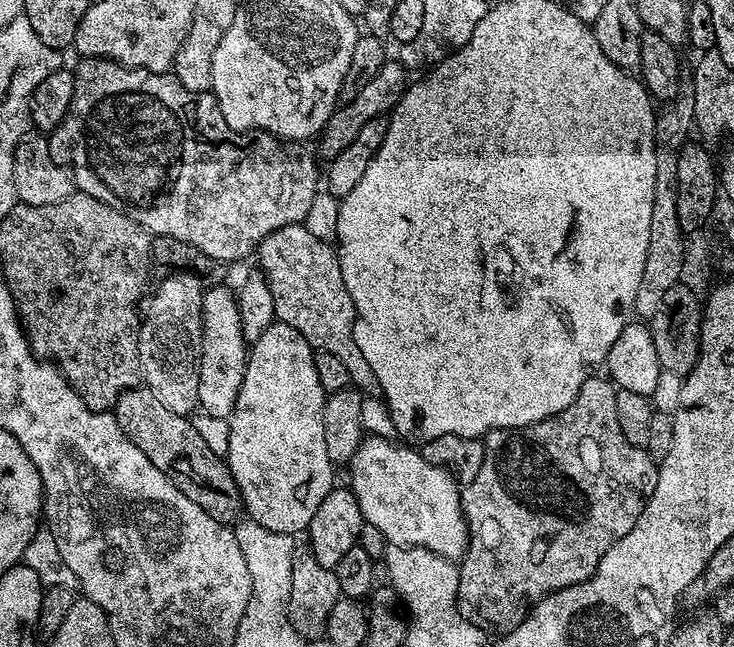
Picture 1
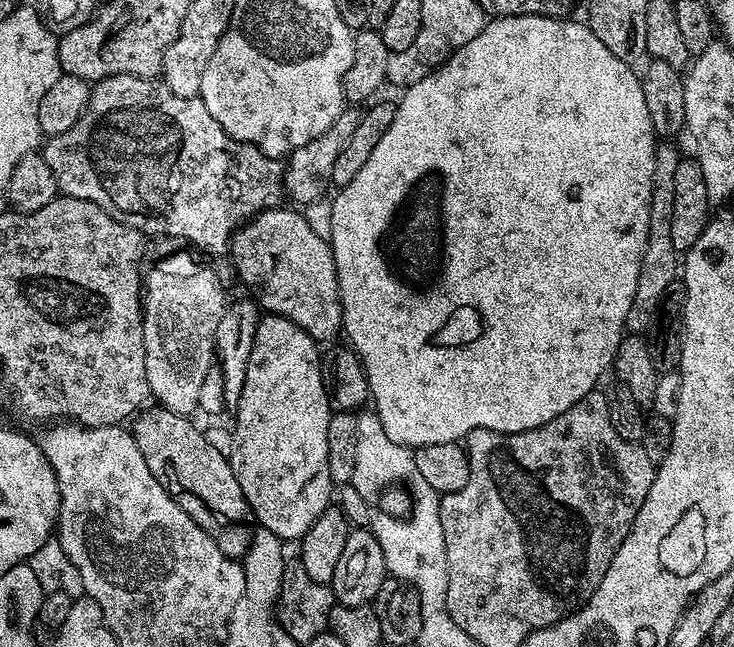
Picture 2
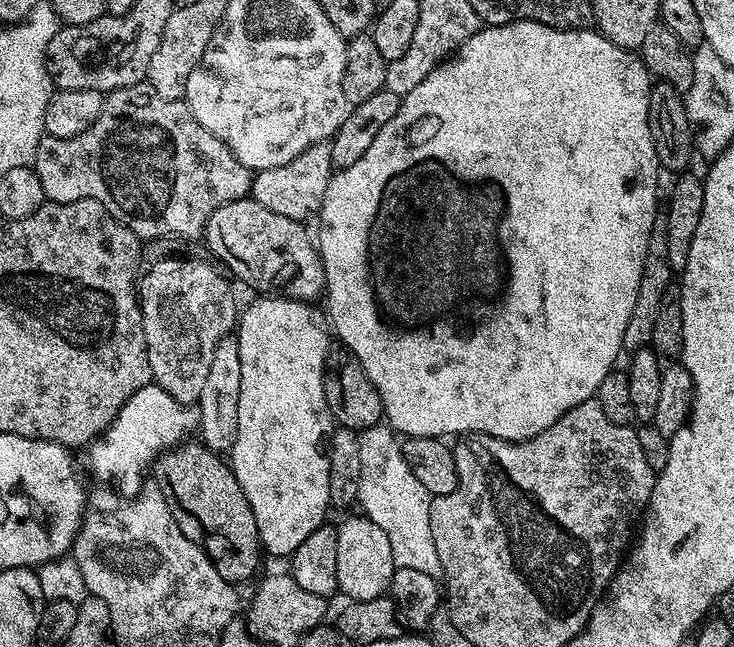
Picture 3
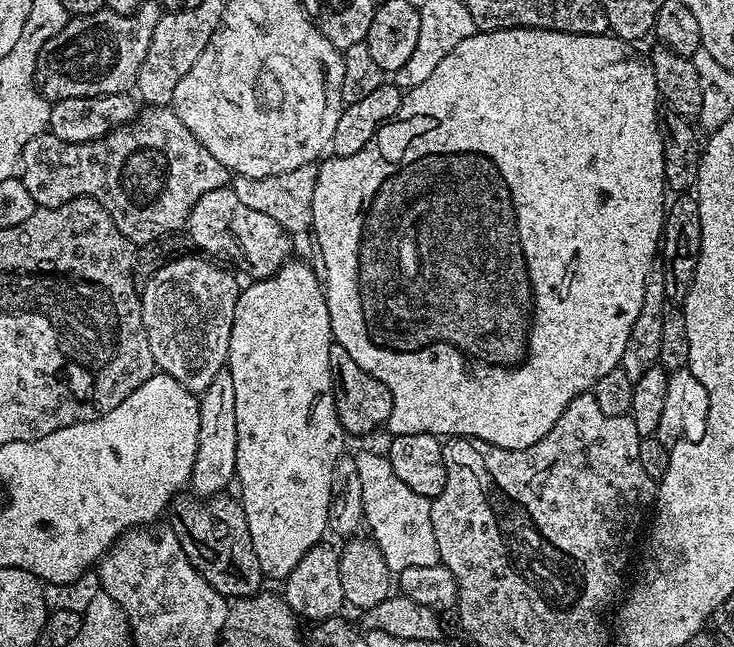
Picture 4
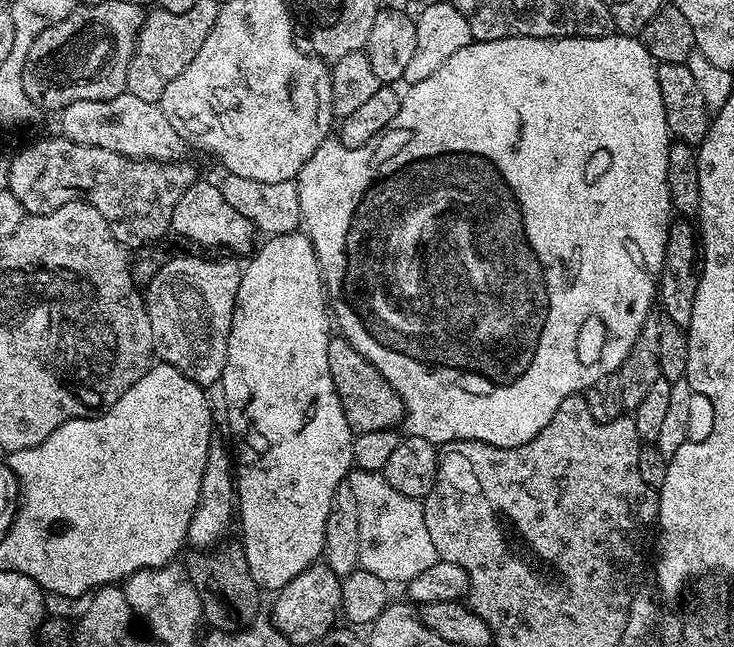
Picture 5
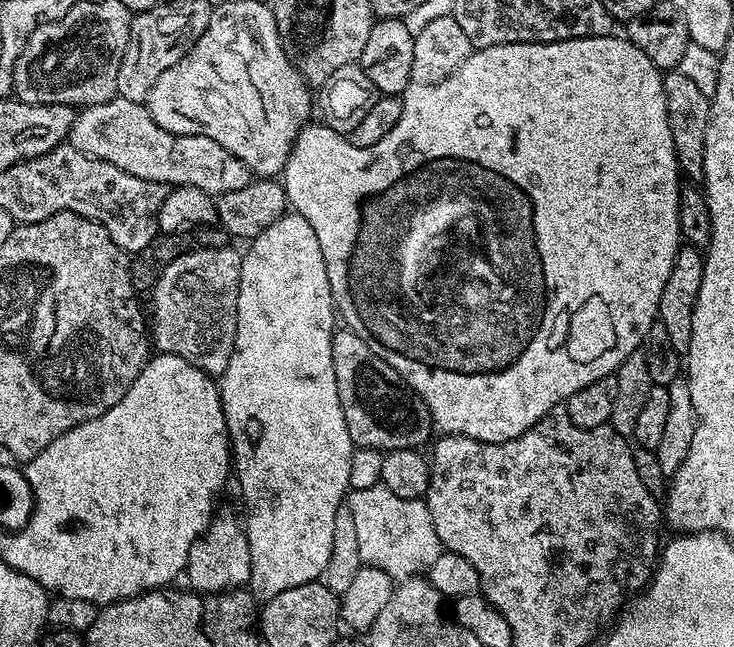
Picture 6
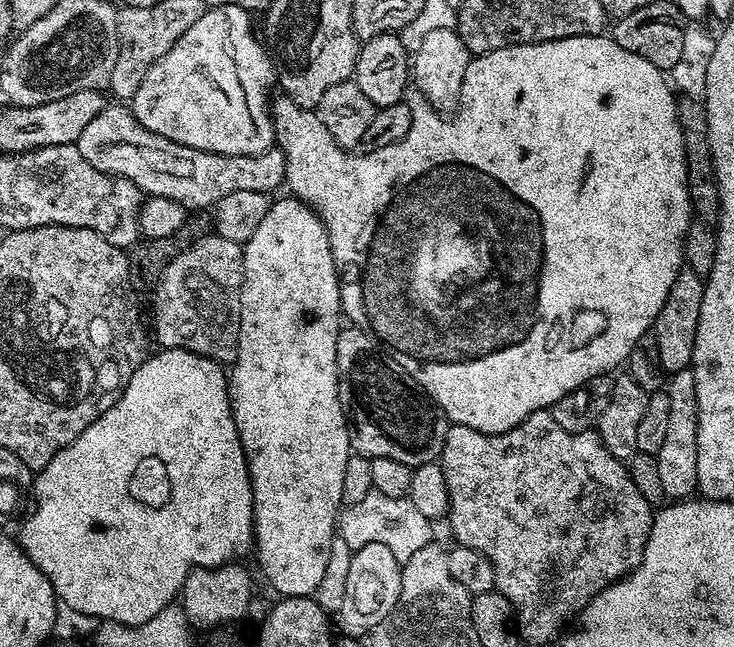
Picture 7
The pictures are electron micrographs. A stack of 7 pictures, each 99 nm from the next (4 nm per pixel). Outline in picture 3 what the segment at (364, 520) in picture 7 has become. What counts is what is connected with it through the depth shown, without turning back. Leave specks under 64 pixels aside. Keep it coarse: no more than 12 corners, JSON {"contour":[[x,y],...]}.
{"contour":[[388,426],[359,433],[359,511],[397,568],[439,577],[433,497]]}

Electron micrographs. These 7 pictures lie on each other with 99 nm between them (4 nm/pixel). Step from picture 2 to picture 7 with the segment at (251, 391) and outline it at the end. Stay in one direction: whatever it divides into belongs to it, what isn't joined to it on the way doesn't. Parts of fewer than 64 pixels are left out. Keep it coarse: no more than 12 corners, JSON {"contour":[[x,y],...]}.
{"contour":[[320,217],[242,245],[228,376],[254,556],[312,596],[352,452]]}

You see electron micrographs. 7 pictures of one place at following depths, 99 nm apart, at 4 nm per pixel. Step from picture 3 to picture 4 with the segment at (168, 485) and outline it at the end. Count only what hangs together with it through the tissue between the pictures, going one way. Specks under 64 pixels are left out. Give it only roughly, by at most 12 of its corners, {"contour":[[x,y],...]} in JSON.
{"contour":[[228,494],[172,501],[170,527],[226,598],[266,577]]}

